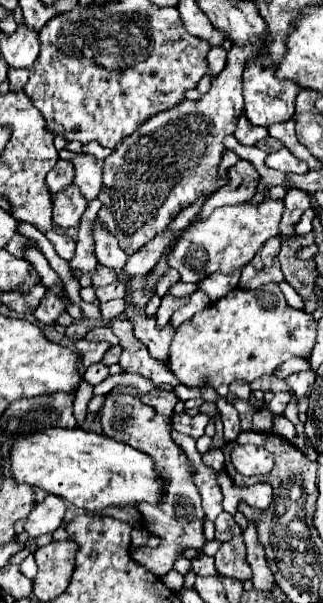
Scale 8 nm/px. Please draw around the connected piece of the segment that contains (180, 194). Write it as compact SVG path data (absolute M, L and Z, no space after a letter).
M233 45L231 51L227 53L225 69L213 79L211 89L205 95L201 95L197 101L185 99L179 107L149 117L147 121L143 121L143 125L139 125L139 129L131 137L125 137L115 147L115 151L105 159L103 189L97 195L103 207L99 209L97 219L109 233L115 233L119 247L127 255L133 255L157 233L165 231L165 227L171 223L171 219L175 219L175 215L183 207L189 207L201 195L211 195L229 183L229 173L219 175L219 165L225 153L223 141L227 135L235 131L237 119L243 113L243 69L253 53L255 49L251 45L247 47Z

